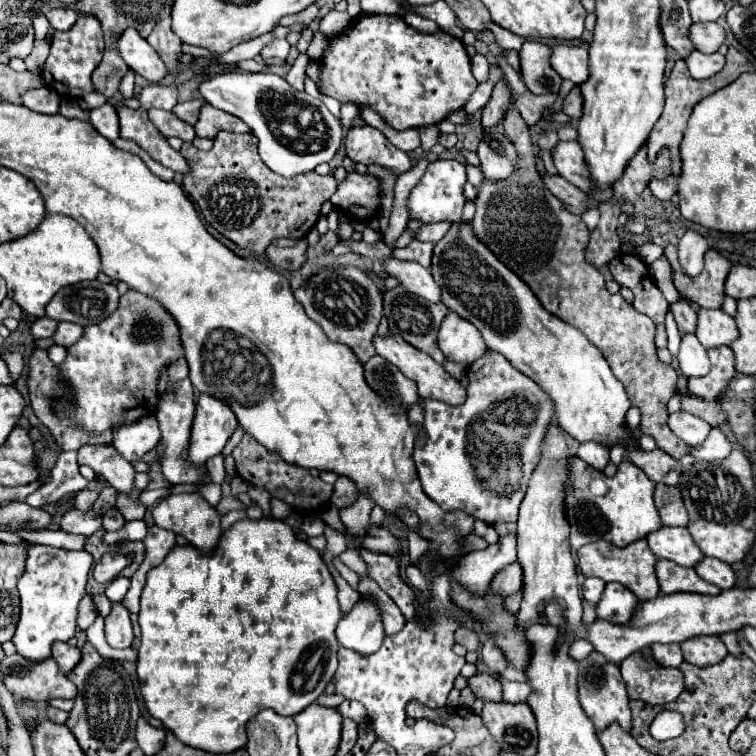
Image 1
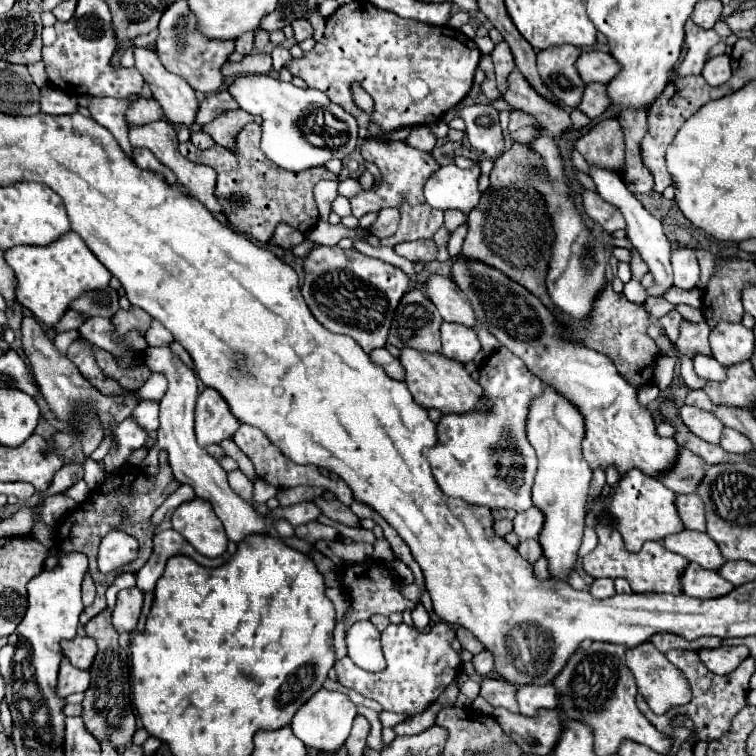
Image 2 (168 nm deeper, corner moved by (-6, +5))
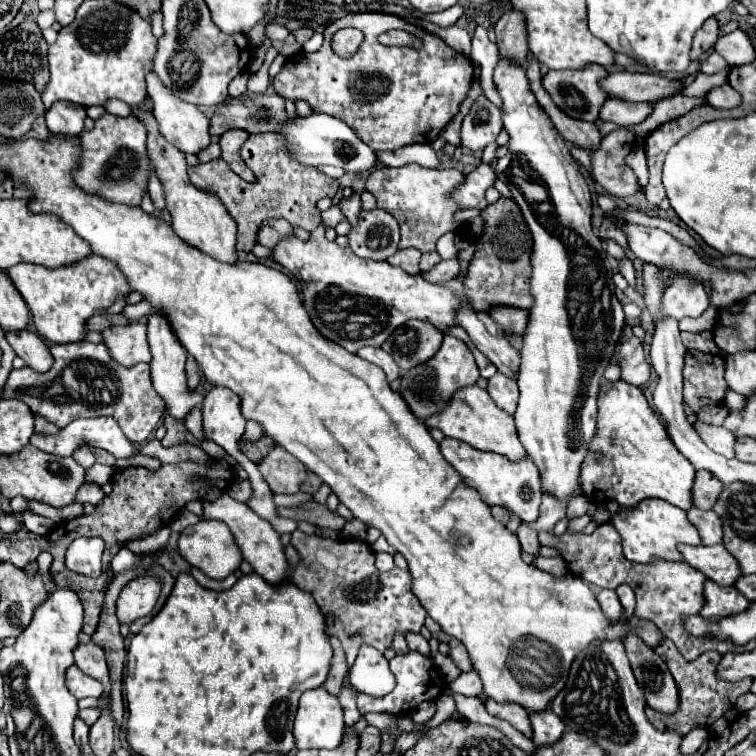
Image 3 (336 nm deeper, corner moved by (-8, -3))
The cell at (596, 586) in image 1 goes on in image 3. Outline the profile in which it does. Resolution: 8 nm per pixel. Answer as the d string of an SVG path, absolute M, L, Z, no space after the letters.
M600 590L598 594L598 602L600 602L600 608L602 612L610 618L610 620L618 620L620 614L622 614L622 604L616 596L614 590Z

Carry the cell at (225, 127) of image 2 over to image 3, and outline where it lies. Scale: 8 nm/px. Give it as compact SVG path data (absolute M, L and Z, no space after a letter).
M232 128L228 132L224 132L220 136L220 146L222 146L222 158L228 162L228 166L238 174L242 176L244 180L252 182L254 180L254 174L252 170L246 166L246 162L240 158L240 146L244 144L244 140L248 138L248 132L246 130L240 130L240 128Z

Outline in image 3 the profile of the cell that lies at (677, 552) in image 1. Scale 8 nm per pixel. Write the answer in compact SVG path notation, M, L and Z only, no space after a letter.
M722 544L716 546L680 546L684 562L700 570L704 576L714 580L720 586L732 586L742 574L736 560L728 554Z

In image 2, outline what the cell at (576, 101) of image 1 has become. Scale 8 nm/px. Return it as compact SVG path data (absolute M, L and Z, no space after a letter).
M588 84L582 96L582 104L578 106L578 110L582 110L588 118L598 118L602 116L606 110L610 108L610 98L606 96L606 86L604 84Z

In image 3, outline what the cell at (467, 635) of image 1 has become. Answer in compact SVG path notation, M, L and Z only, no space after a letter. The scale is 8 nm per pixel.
M452 638L448 644L450 644L450 656L460 666L460 670L462 672L472 670L472 662L470 662L470 656L468 656L468 650L464 648L464 644L460 640L456 640L456 638Z

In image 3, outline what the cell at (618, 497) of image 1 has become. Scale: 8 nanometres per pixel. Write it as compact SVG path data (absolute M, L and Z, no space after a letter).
M648 498L638 502L634 508L620 508L612 516L612 524L622 536L622 546L624 546L624 556L632 562L650 562L652 558L662 558L662 560L676 560L680 562L682 556L678 552L678 544L700 544L700 536L696 528L688 522L686 512L682 508L676 508L664 500Z

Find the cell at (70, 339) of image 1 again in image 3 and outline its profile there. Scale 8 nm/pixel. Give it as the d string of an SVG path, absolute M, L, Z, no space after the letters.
M132 322L128 326L110 326L100 334L104 346L118 364L130 368L140 362L150 362L146 322Z

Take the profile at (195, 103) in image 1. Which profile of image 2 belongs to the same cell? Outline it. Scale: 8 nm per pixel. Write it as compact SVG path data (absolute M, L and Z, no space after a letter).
M222 88L222 92L214 92L214 94L208 94L204 98L204 102L200 104L200 110L198 110L198 116L196 116L196 122L200 126L208 124L210 120L214 120L220 112L228 112L228 110L236 110L238 104L236 100L228 94L228 90Z

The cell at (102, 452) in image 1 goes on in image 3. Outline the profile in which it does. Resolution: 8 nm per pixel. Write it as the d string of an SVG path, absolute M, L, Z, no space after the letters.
M30 330L8 332L6 340L14 348L14 352L26 362L26 366L34 368L36 372L48 372L52 368L54 356L50 354L50 348L38 334Z

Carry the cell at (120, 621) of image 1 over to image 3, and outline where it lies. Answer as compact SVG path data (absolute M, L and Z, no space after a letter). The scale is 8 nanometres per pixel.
M146 574L144 578L134 578L128 582L116 604L116 618L120 624L132 624L138 618L144 618L152 612L160 594L160 584L154 576Z

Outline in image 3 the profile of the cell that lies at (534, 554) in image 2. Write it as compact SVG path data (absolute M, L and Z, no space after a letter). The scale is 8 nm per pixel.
M520 524L518 528L518 538L520 538L520 544L522 544L522 550L532 554L534 558L540 556L540 542L538 542L538 534L532 532L532 528L526 528Z

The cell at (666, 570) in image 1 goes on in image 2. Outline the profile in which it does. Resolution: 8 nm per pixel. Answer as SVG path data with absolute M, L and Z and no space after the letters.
M688 564L688 568L682 574L682 588L684 594L694 596L694 598L720 598L726 596L728 592L732 592L732 584L728 580L724 580L718 572L714 570L704 570L698 564Z

